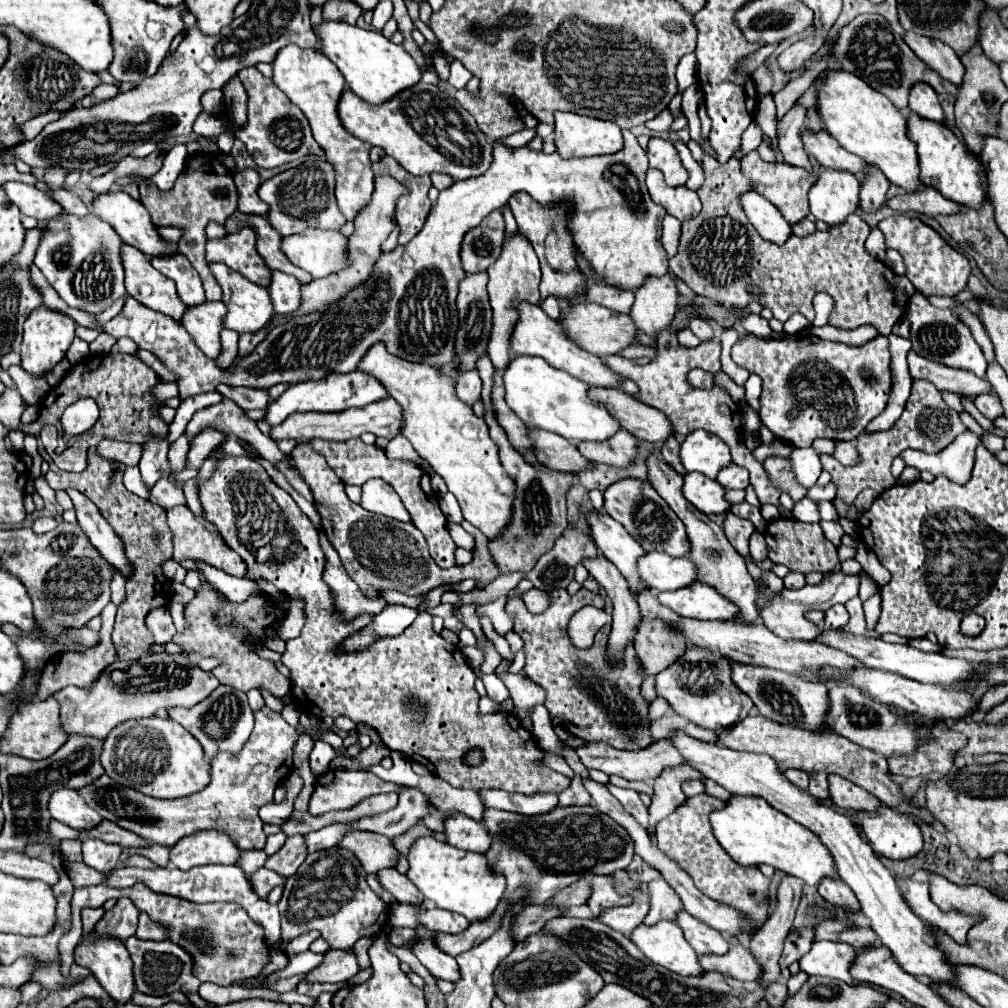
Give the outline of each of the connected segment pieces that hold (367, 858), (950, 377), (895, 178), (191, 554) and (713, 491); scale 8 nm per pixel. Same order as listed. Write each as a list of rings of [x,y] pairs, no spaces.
[[[349,832],[339,844],[345,850],[351,850],[363,864],[367,874],[377,874],[385,868],[395,868],[399,852],[393,846],[391,838],[373,834],[373,832]]]
[[[909,352],[907,356],[909,372],[913,378],[927,380],[937,386],[937,390],[949,390],[949,392],[967,392],[967,394],[989,394],[993,388],[989,380],[977,378],[975,374],[959,368],[949,368],[945,364],[927,360],[919,356],[917,352]]]
[[[831,72],[825,82],[819,84],[817,108],[825,120],[827,132],[851,154],[861,156],[867,164],[877,166],[885,178],[903,188],[915,192],[923,186],[919,178],[919,154],[915,142],[907,134],[907,114],[899,112],[887,96],[875,92],[849,72]]]
[[[175,506],[171,510],[167,510],[167,522],[169,522],[169,528],[173,530],[175,534],[175,554],[173,554],[173,560],[175,562],[183,562],[183,560],[199,560],[199,562],[205,562],[209,566],[215,566],[231,576],[243,576],[245,572],[245,564],[243,560],[239,558],[239,554],[235,554],[215,532],[207,530],[201,522],[195,520],[193,512],[187,508],[187,506]]]
[[[689,472],[683,484],[685,498],[703,514],[725,514],[731,504],[725,500],[725,488],[699,472]]]

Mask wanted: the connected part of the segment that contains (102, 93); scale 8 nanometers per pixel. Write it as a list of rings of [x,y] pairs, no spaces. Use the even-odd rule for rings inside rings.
[[[101,84],[101,88],[95,88],[93,94],[95,94],[97,100],[111,100],[119,94],[119,88],[111,86],[111,84]]]

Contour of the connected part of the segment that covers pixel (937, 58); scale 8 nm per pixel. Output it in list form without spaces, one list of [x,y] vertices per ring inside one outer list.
[[[905,32],[903,40],[907,42],[907,46],[911,46],[911,50],[917,54],[917,58],[921,58],[935,72],[939,72],[939,76],[943,76],[945,80],[949,80],[955,86],[961,84],[963,72],[965,72],[963,64],[959,60],[959,56],[947,44],[931,40],[927,36],[919,36],[915,32]]]

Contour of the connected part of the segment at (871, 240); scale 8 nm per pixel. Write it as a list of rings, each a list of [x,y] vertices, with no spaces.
[[[873,228],[871,230],[871,234],[869,234],[869,238],[867,238],[867,242],[865,242],[865,248],[867,248],[867,252],[871,254],[871,256],[875,256],[877,260],[885,260],[885,238],[883,238],[883,234],[881,234],[881,230],[879,228]]]

